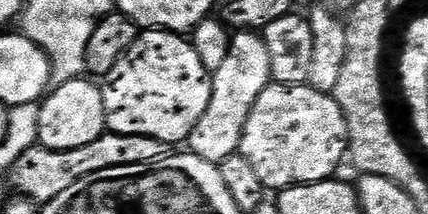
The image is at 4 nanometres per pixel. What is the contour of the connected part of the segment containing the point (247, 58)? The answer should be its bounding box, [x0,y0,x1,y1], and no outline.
[187,32,273,165]

